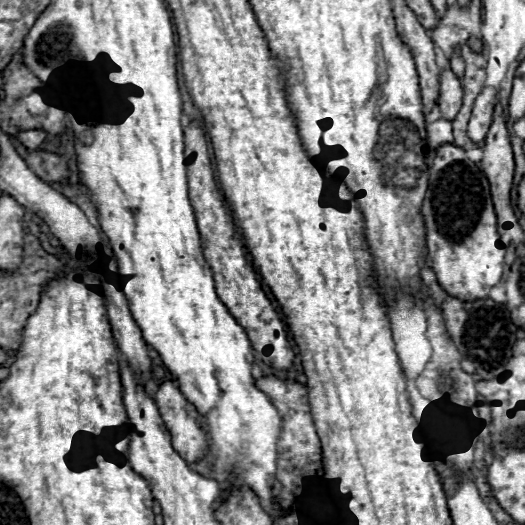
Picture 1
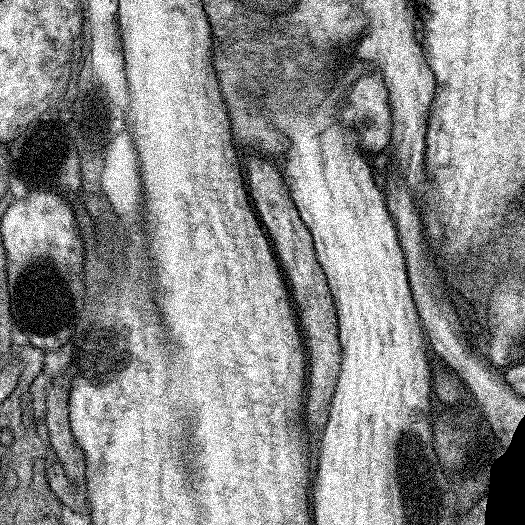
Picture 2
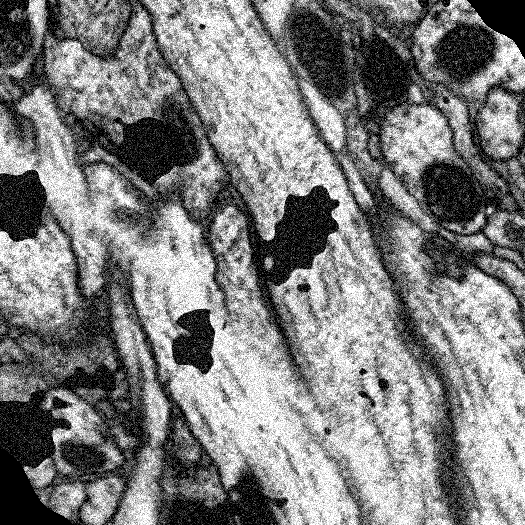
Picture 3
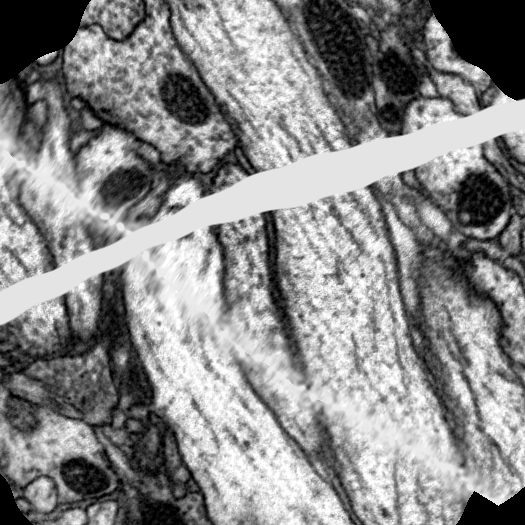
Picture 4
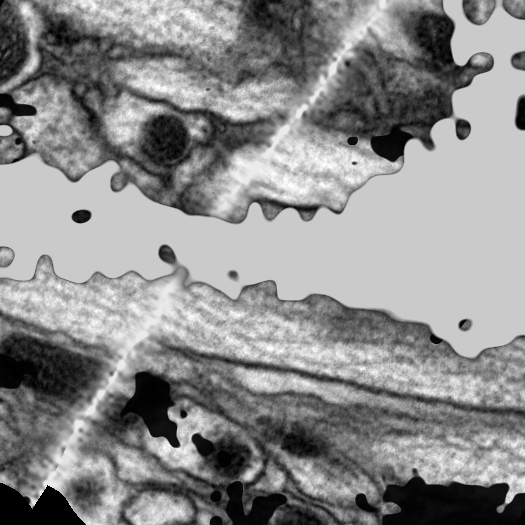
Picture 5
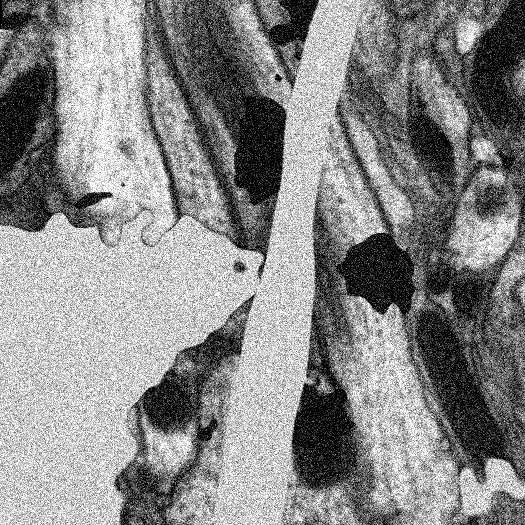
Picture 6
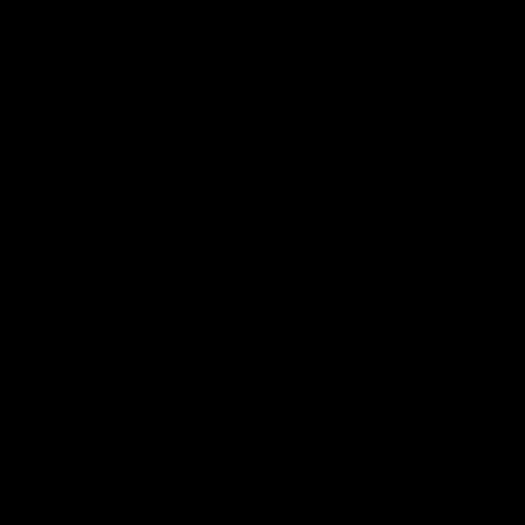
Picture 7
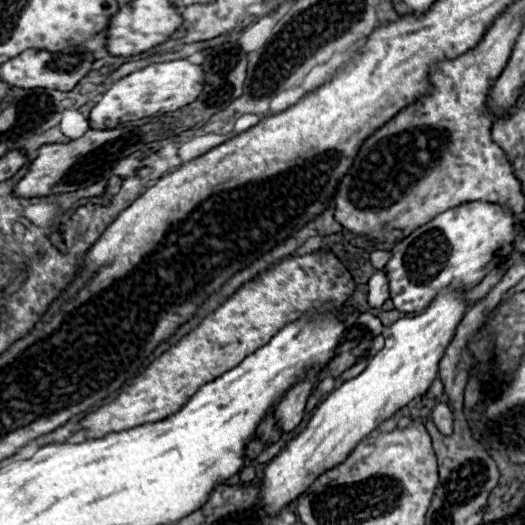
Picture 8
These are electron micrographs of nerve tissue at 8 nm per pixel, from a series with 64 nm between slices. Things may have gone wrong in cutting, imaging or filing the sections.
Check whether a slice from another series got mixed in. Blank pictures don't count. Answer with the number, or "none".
none

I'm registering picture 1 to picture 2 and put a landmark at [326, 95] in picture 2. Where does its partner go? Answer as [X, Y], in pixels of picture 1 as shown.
[230, 437]

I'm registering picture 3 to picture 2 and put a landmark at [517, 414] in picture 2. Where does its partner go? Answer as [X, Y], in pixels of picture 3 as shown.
[137, 516]

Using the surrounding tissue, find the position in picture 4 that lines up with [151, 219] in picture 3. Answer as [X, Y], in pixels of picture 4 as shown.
[147, 180]

